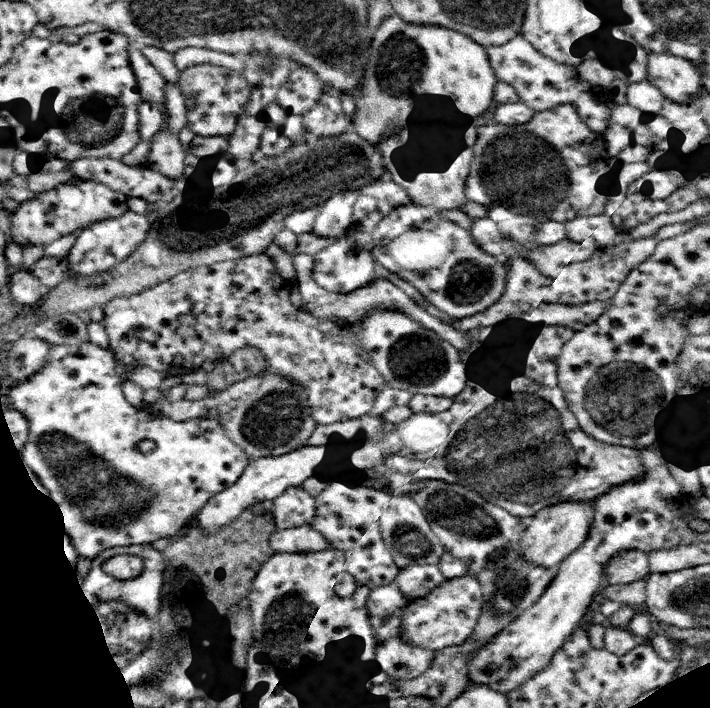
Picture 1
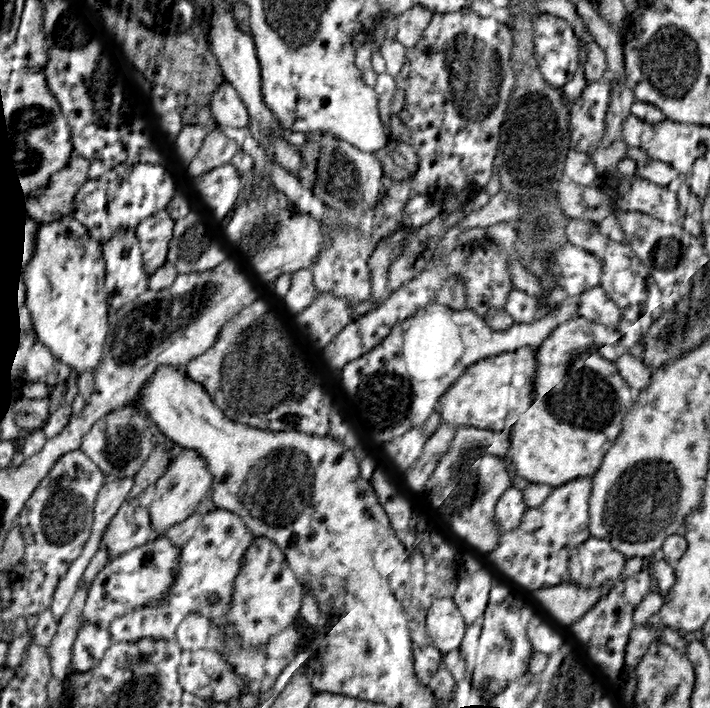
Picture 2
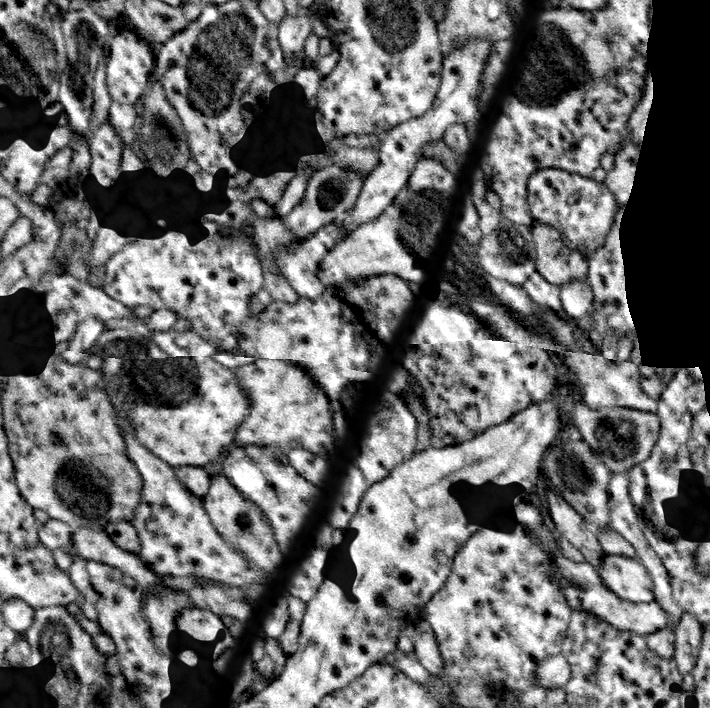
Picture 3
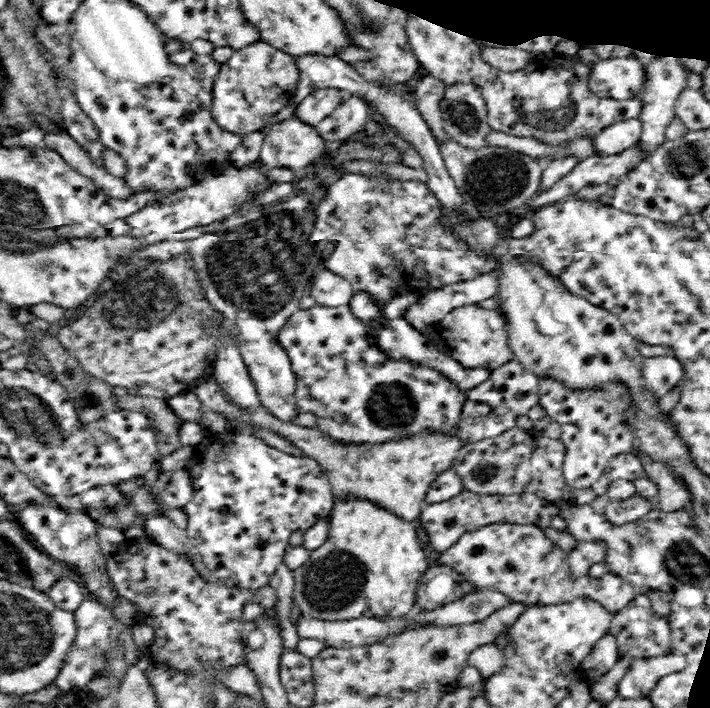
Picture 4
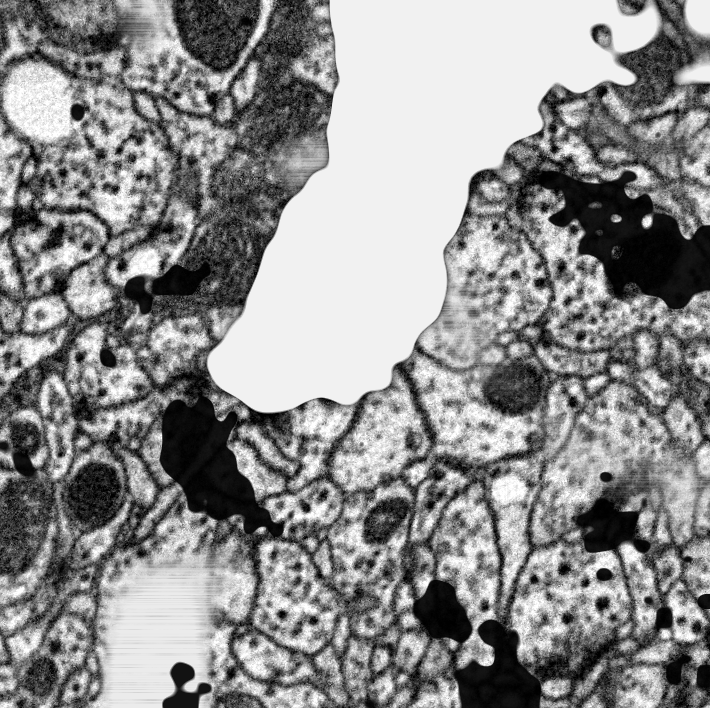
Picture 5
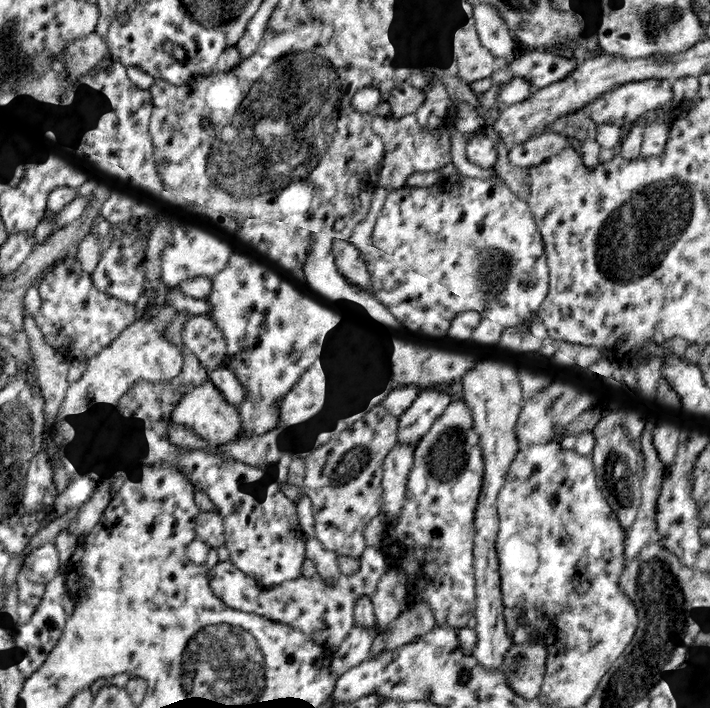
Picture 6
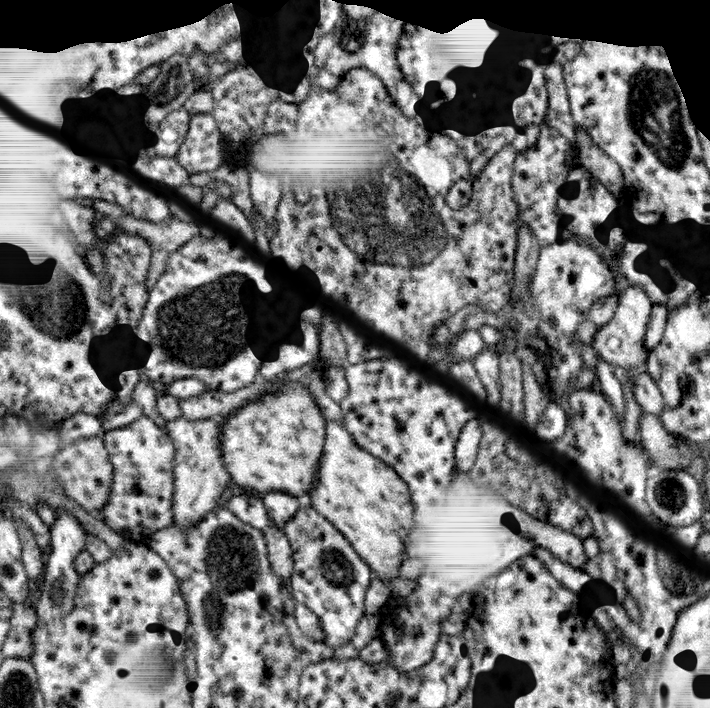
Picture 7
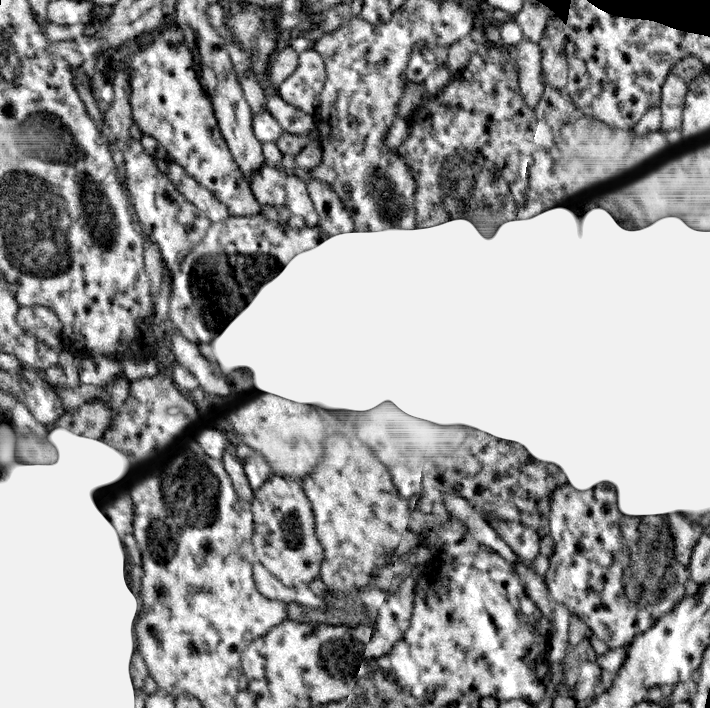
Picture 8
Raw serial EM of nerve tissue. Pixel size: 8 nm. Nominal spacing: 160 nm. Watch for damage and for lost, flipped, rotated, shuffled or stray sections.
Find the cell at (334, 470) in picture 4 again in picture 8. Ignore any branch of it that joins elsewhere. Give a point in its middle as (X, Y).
(360, 516)

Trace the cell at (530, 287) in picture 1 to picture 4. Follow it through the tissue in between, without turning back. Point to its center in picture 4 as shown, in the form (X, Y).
(396, 337)

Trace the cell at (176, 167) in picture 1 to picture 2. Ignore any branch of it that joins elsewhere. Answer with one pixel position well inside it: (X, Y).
(678, 145)

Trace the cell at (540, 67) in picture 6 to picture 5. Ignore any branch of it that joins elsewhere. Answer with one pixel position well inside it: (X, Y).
(574, 113)

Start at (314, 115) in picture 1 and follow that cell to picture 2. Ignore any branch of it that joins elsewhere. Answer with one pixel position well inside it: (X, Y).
(592, 305)

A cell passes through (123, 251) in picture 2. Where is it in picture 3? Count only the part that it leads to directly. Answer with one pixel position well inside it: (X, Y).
(576, 296)

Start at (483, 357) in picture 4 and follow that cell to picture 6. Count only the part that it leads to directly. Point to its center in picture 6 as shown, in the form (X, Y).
(205, 411)

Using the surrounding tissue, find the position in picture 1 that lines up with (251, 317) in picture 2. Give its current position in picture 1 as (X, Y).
(472, 478)

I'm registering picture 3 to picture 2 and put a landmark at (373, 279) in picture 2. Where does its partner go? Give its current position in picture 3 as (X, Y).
(329, 277)

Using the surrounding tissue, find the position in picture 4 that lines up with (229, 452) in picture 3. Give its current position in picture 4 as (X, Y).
(419, 547)

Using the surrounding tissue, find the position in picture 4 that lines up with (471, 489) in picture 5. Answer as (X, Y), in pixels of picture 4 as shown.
(446, 550)

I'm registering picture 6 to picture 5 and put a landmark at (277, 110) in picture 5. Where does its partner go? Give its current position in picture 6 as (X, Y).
(275, 88)

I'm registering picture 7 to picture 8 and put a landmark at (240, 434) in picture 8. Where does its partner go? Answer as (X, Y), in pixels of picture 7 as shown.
(266, 484)

